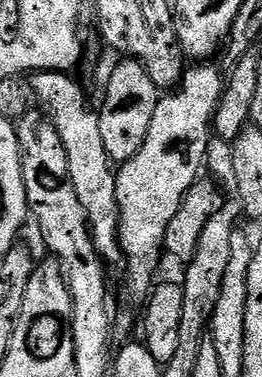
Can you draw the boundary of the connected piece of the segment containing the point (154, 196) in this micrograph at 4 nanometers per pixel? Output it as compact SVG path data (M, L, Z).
M198 62L187 67L182 76L181 87L159 99L152 126L148 126L148 138L144 138L140 154L136 154L136 158L126 161L117 169L118 241L122 247L124 269L126 268L126 288L139 302L145 301L155 287L154 275L158 272L158 263L164 257L168 224L172 222L172 218L176 218L176 210L180 210L188 190L199 180L206 168L206 151L212 139L212 121L223 87L224 76L217 63Z

